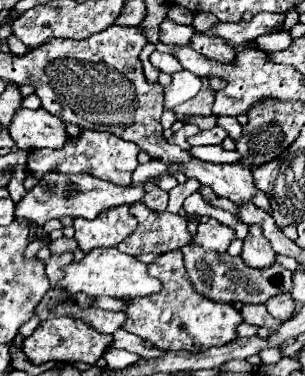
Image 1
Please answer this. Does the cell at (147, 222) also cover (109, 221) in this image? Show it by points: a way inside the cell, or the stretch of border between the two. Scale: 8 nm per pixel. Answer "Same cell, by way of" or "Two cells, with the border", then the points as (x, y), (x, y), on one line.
Two cells, with the border (118, 247), (118, 244), (120, 244), (120, 242), (123, 242), (138, 227), (137, 218), (134, 218), (129, 213), (129, 205)

